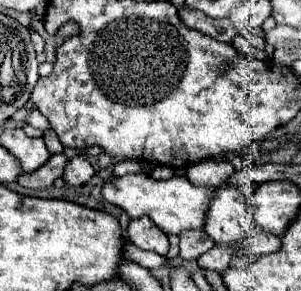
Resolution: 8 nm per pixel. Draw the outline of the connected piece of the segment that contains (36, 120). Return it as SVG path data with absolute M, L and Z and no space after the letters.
M31 108L29 116L25 118L25 124L33 126L33 128L39 128L39 130L47 130L49 128L49 122L43 118L43 114L39 114L37 108Z

